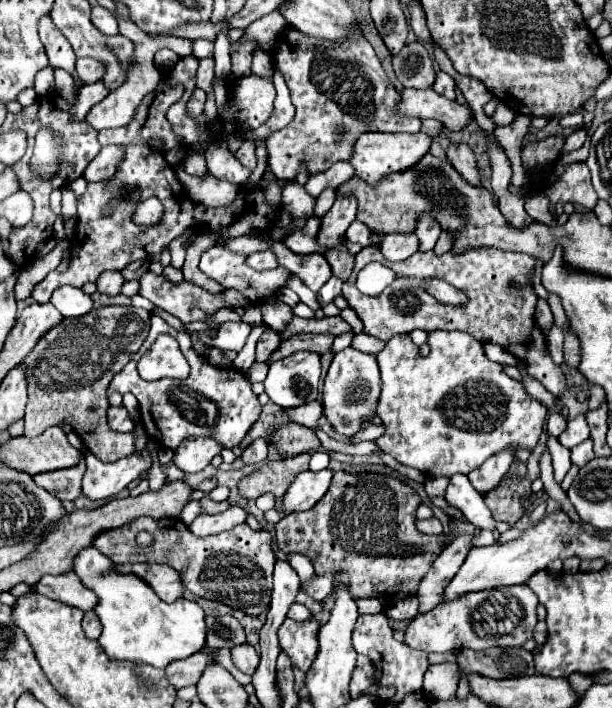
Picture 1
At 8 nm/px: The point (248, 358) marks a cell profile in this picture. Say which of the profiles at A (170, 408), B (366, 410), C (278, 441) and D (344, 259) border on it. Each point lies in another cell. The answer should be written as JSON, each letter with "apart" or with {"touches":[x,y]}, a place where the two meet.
{"A":{"touches":[238,369]},"B":"apart","C":"apart","D":"apart"}

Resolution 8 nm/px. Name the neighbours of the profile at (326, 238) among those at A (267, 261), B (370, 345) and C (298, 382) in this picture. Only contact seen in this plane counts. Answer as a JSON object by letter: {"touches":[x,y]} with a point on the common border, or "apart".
{"A":"apart","B":"apart","C":"apart"}

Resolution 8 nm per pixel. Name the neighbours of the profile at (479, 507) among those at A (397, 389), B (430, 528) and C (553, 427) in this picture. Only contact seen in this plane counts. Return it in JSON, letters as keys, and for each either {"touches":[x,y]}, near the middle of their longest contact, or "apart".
{"A":{"touches":[458,472]},"B":"apart","C":"apart"}

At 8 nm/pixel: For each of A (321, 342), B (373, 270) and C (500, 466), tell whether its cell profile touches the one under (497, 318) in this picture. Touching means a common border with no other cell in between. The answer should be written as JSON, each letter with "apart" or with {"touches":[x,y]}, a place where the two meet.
{"A":"apart","B":{"touches":[383,288]},"C":"apart"}

